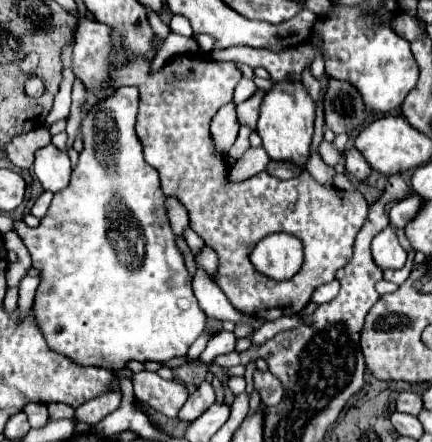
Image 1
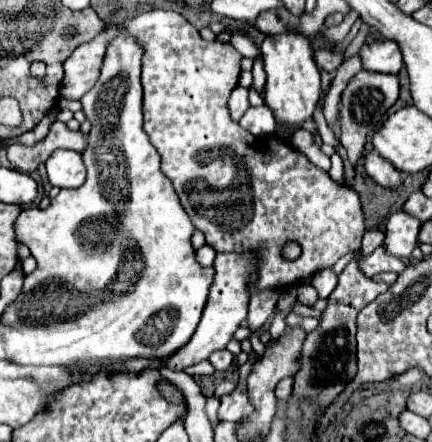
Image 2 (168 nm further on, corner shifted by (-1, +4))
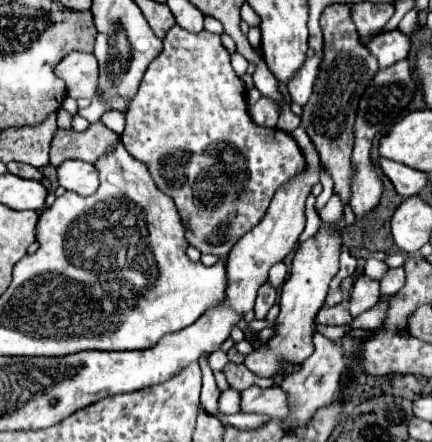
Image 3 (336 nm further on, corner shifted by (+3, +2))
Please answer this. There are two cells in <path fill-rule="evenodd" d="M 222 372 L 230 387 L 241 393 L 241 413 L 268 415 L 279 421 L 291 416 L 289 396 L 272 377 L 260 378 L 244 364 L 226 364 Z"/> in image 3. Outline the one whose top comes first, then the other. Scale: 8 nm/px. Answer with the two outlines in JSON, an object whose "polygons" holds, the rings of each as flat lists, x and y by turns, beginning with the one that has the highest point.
{"polygons":[[[226,364,222,372,230,387,240,393,252,385,258,385,262,389,268,389,268,387,274,387,277,384,274,383,272,377,258,377,258,375,247,369,244,364]],[[279,384,268,389,252,385,241,391,241,413,268,415,273,420,283,421,291,416,289,396]]]}

